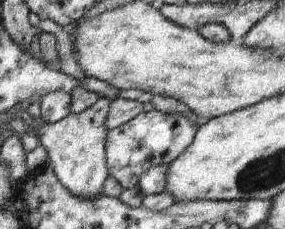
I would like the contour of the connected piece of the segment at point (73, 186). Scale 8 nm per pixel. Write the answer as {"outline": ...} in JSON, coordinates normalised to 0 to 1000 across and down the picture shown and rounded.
{"outline":[[[347,428],[312,476],[284,493],[246,493],[232,515],[193,537],[147,537],[112,520],[105,568],[130,594],[140,633],[168,664],[168,716],[186,734],[204,786],[281,865],[358,852],[365,786],[379,777],[368,611],[368,546],[386,437]]]}

